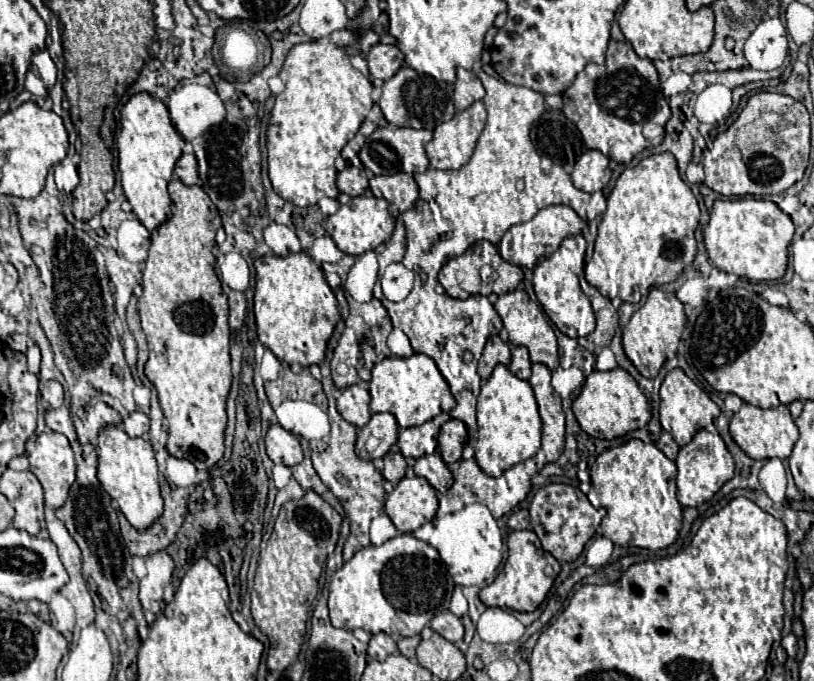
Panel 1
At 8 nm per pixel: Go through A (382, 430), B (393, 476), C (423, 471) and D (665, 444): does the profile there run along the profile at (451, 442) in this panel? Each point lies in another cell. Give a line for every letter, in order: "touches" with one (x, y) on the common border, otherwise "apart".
A: apart
B: apart
C: touches (443, 459)
D: apart

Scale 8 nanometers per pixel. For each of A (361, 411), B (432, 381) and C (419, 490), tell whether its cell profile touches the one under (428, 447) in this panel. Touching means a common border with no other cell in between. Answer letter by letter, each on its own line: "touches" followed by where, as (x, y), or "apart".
A: apart
B: touches (415, 425)
C: apart

